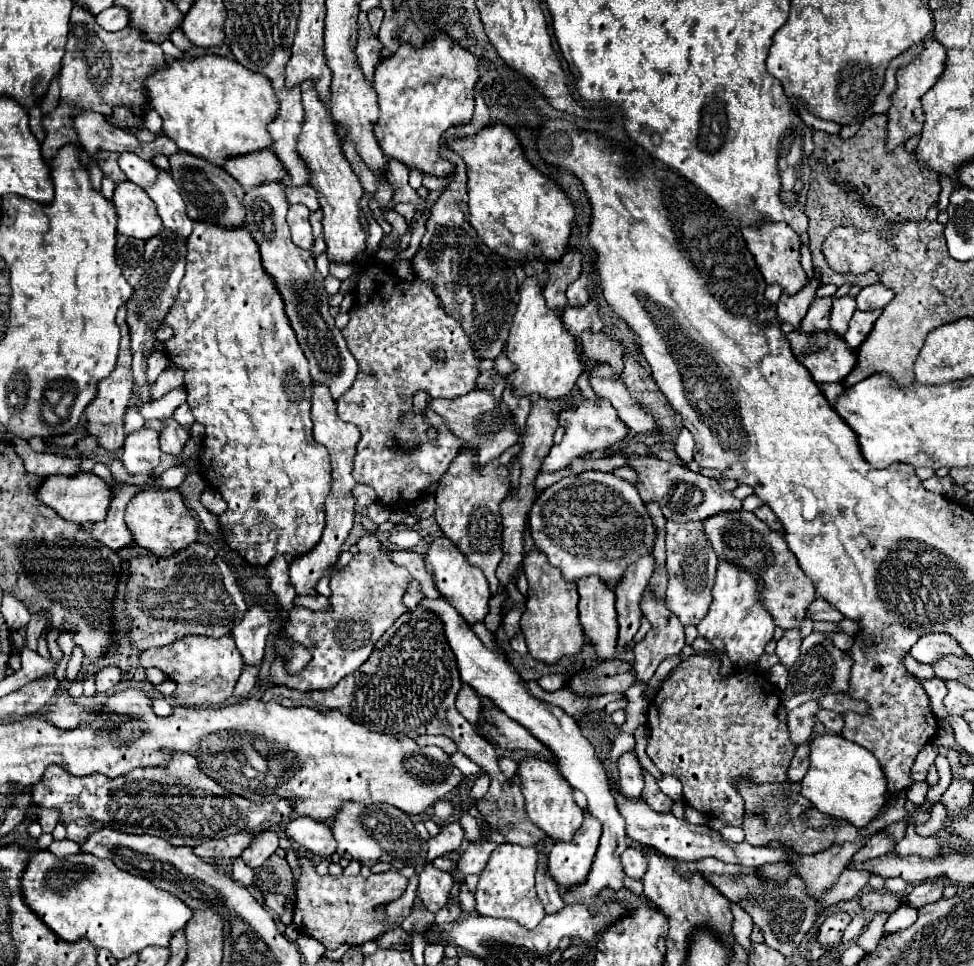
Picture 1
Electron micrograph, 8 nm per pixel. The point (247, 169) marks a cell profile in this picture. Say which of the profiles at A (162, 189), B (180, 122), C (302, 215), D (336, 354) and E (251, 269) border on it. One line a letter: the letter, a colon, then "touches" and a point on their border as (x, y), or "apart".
A: apart
B: touches (245, 154)
C: apart
D: touches (266, 182)
E: apart

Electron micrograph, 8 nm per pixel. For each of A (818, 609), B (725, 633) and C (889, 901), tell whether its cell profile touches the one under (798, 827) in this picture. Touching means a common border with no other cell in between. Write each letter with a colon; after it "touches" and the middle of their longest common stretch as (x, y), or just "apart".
A: apart
B: apart
C: apart

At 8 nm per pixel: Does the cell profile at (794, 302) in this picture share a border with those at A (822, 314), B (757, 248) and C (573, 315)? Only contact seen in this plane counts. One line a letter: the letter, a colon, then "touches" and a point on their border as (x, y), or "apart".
A: touches (806, 313)
B: touches (797, 292)
C: apart

